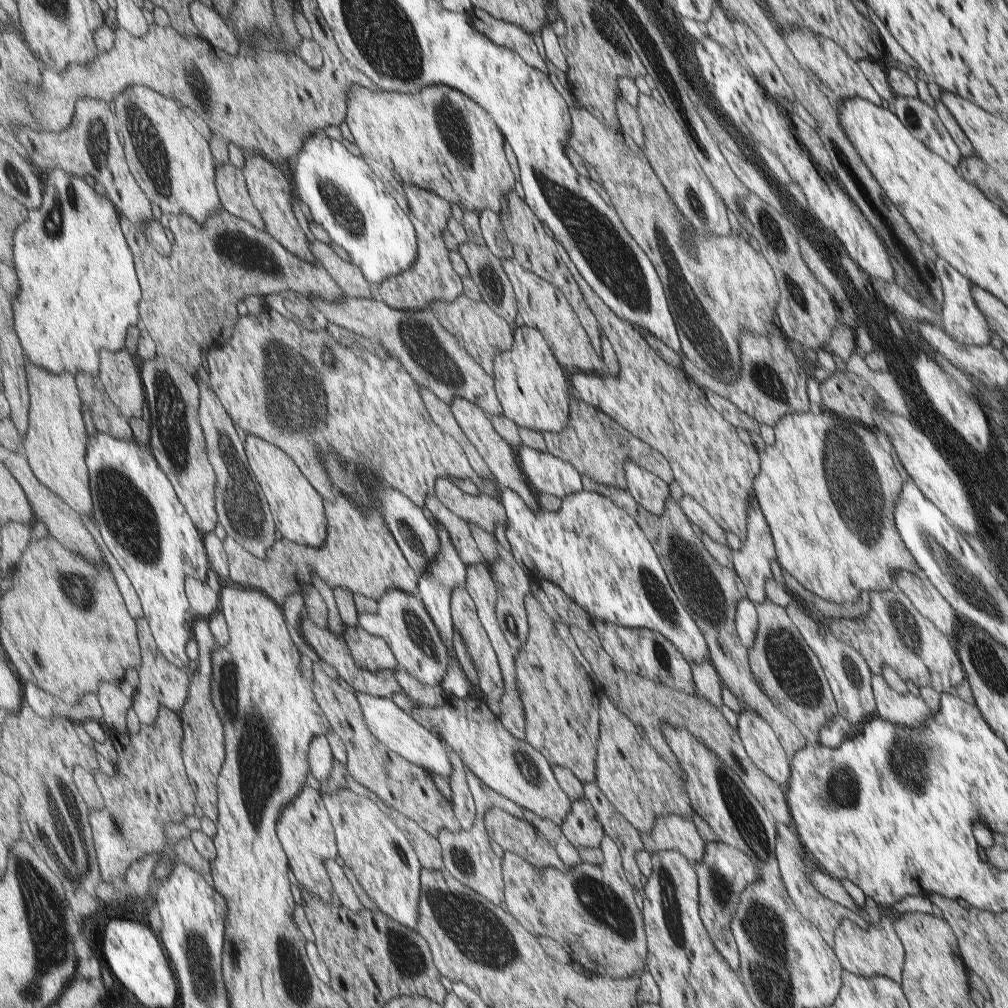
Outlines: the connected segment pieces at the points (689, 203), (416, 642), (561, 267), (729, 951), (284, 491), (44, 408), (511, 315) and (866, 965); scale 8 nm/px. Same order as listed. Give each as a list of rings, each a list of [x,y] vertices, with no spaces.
[[[641,93],[637,95],[635,109],[642,126],[644,145],[641,150],[678,213],[701,237],[729,235],[731,226],[727,219],[726,207],[705,174],[701,172],[693,151],[687,144],[687,138],[676,124],[671,111],[664,103],[655,101],[651,95]]]
[[[391,589],[378,601],[378,611],[374,615],[359,613],[359,618],[360,626],[364,630],[388,642],[402,670],[429,686],[439,687],[446,680],[449,664],[447,660],[441,662],[437,656],[433,637],[425,626],[431,624],[433,620],[420,596]]]
[[[516,191],[509,194],[510,207],[507,213],[503,215],[503,224],[507,230],[507,236],[513,244],[514,257],[531,272],[535,272],[537,276],[549,280],[551,284],[559,286],[565,296],[569,298],[569,302],[573,305],[575,312],[580,316],[581,322],[591,337],[597,354],[600,354],[600,335],[602,331],[599,326],[599,319],[595,313],[589,308],[579,283],[574,279],[575,270],[571,270],[566,263],[565,254],[562,251],[561,244],[558,244],[556,238],[539,220],[539,217],[533,212],[533,209],[527,204],[527,201]]]
[[[719,840],[704,845],[702,860],[693,867],[698,882],[698,913],[701,922],[717,952],[737,972],[740,966],[738,948],[730,929],[733,910],[738,905],[740,892],[761,875],[745,853]]]
[[[247,435],[243,450],[244,457],[270,504],[279,535],[300,545],[323,546],[328,537],[325,500],[306,474],[303,474],[295,459],[287,451],[257,435]]]
[[[32,363],[26,364],[26,371],[32,409],[30,429],[23,440],[23,452],[33,472],[47,488],[81,516],[88,516],[95,523],[90,468],[86,461],[90,434],[84,421],[78,382],[71,373],[48,373]]]
[[[461,244],[459,252],[469,267],[485,301],[501,318],[515,328],[518,298],[501,260],[487,246]]]
[[[897,908],[889,917],[882,916],[881,924],[876,925],[869,921],[868,928],[862,928],[858,924],[851,922],[849,919],[843,919],[834,932],[834,948],[837,954],[839,964],[847,972],[862,977],[874,977],[881,975],[890,979],[894,979],[896,983],[902,981],[904,975],[904,954],[905,948],[902,946],[901,940],[894,931],[894,920],[901,912]]]

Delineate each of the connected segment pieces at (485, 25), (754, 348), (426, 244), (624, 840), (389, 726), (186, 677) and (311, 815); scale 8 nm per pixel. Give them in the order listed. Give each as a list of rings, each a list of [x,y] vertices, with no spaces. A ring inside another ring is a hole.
[[[481,9],[472,11],[471,23],[492,41],[519,53],[532,67],[546,72],[549,70],[533,40],[533,35],[520,26],[499,20]]]
[[[748,331],[738,335],[740,352],[740,373],[731,383],[720,383],[715,377],[701,372],[690,360],[681,356],[684,373],[699,388],[707,388],[715,394],[729,400],[741,412],[751,416],[757,424],[775,426],[781,417],[793,413],[809,412],[806,389],[806,378],[797,364],[788,345],[789,339],[775,334],[755,338]]]
[[[403,182],[401,187],[409,207],[408,216],[418,232],[418,262],[413,269],[385,281],[376,289],[376,295],[400,311],[423,311],[438,301],[453,303],[465,294],[463,279],[455,270],[450,251],[443,242],[443,230],[448,229],[448,220],[453,216],[453,205],[442,196],[418,186]]]
[[[597,782],[584,783],[586,798],[589,799],[596,808],[599,817],[599,824],[602,830],[617,846],[622,858],[622,867],[627,879],[631,885],[632,895],[635,896],[637,908],[642,908],[644,897],[643,886],[641,885],[641,876],[634,859],[637,851],[643,850],[639,833],[613,808],[613,805],[605,798],[605,795],[599,790]]]
[[[358,691],[356,693],[364,710],[369,728],[383,744],[389,746],[391,750],[394,750],[409,762],[428,770],[433,775],[439,775],[446,779],[451,778],[451,774],[453,774],[451,758],[449,758],[445,746],[441,744],[441,740],[437,738],[434,731],[429,730],[413,715],[401,710],[390,698],[376,697],[375,695],[359,693]]]
[[[145,616],[136,619],[135,624],[137,624],[139,646],[141,646],[141,668],[137,670],[139,683],[131,698],[133,702],[131,709],[137,711],[141,724],[151,726],[158,721],[161,707],[168,706],[177,713],[186,708],[192,685],[192,676],[186,670],[175,666],[158,647],[152,628]]]
[[[305,785],[293,802],[282,810],[278,822],[278,835],[288,857],[290,869],[306,892],[321,897],[326,903],[335,902],[334,886],[328,873],[326,861],[340,854],[337,832],[320,791]]]

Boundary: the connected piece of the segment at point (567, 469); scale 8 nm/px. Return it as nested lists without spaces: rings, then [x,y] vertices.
[[[525,444],[517,450],[517,456],[529,484],[537,494],[563,500],[580,491],[580,472],[572,464]]]

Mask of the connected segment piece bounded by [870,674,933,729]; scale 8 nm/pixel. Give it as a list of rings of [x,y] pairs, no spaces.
[[[871,676],[872,695],[881,719],[899,726],[920,729],[924,720],[933,715],[920,696],[913,696],[909,692],[897,694],[882,676]]]

